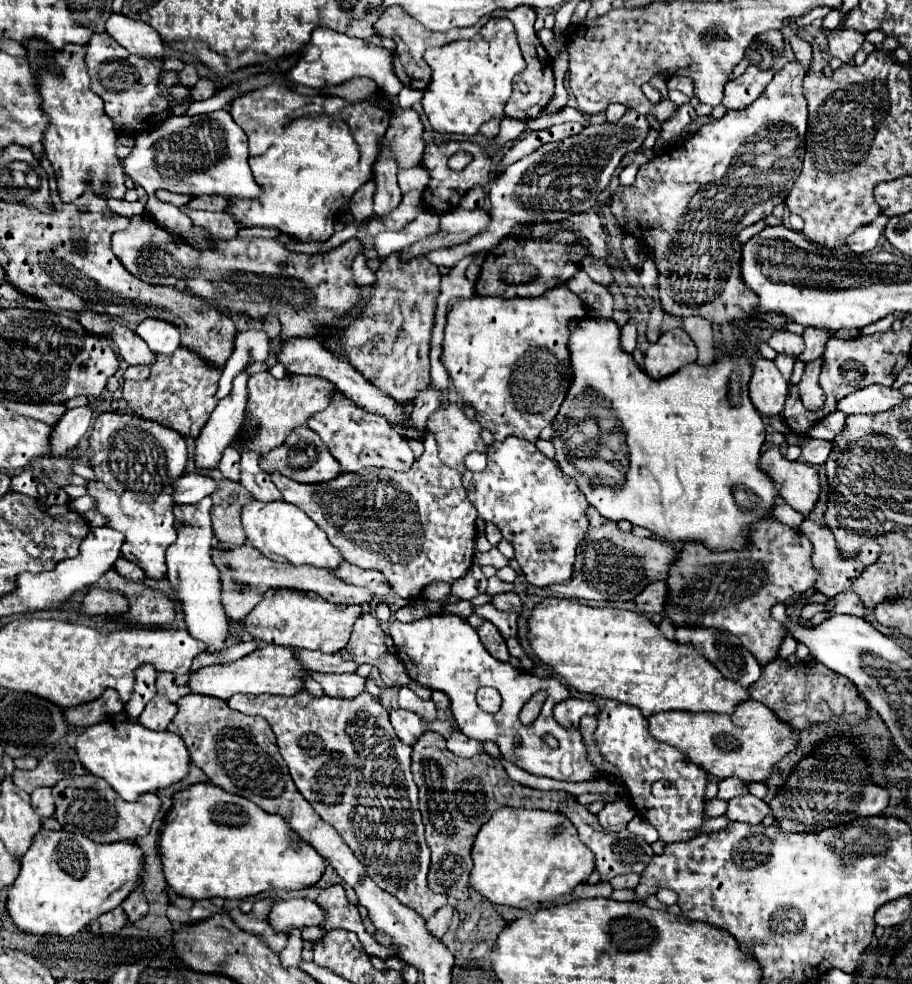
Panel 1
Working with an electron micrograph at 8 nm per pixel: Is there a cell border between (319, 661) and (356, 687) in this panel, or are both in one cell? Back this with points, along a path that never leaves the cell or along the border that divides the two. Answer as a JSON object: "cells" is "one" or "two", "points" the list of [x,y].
{"cells":"two","points":[[310,673],[321,672],[325,674],[341,674],[355,672]]}

